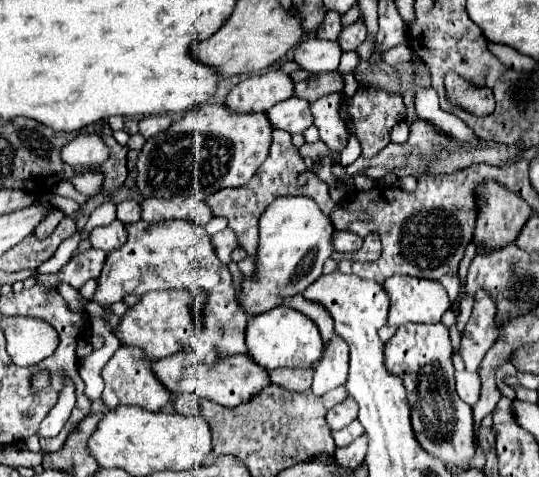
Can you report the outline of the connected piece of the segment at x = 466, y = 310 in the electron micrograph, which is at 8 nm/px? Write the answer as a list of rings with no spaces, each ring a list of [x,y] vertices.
[[[462,290],[462,304],[460,304],[460,316],[458,316],[458,328],[462,332],[462,328],[466,326],[466,320],[470,320],[470,312],[472,312],[472,302],[474,298],[470,298],[464,290]]]

